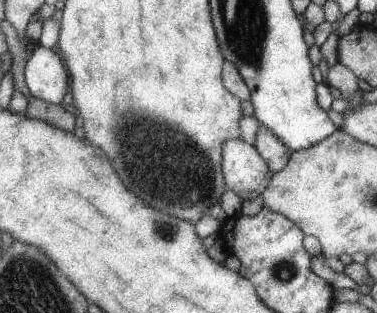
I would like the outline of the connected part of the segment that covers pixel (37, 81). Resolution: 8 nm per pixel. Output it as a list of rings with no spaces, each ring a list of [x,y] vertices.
[[[44,46],[35,50],[25,66],[25,82],[35,98],[59,105],[70,90],[70,76],[62,58]]]

